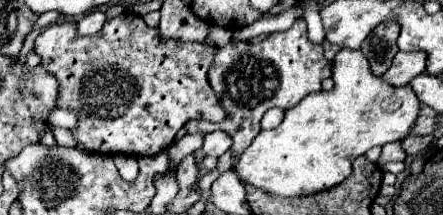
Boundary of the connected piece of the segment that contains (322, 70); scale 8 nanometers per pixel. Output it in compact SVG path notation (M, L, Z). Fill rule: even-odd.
M298 19L288 31L272 33L260 43L240 43L230 41L226 47L220 47L214 59L214 65L208 71L208 81L216 91L220 105L226 111L226 119L220 123L210 121L188 121L184 127L188 133L208 135L212 131L226 131L232 137L230 153L234 157L232 171L236 169L238 157L252 143L260 131L262 115L272 107L292 109L306 95L320 91L322 79L332 75L332 61L324 57L322 45L314 45L306 35L306 21Z

